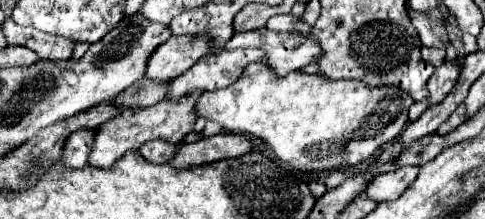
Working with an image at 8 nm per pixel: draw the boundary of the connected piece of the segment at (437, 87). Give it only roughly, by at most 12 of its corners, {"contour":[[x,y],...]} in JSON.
{"contour":[[443,62],[427,82],[429,104],[441,102],[459,76],[457,62]]}

